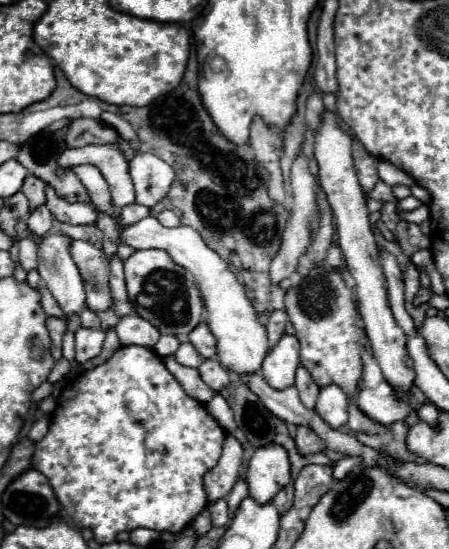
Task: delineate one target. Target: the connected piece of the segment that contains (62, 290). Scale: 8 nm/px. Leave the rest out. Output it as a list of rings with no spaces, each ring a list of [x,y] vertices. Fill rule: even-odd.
[[[51,231],[47,233],[39,243],[39,265],[37,265],[37,271],[45,283],[45,287],[51,291],[51,295],[55,297],[55,301],[59,303],[59,307],[63,309],[65,315],[71,315],[71,313],[81,313],[81,309],[85,307],[85,291],[83,291],[83,279],[79,275],[79,269],[69,253],[69,247],[71,247],[71,237],[59,233],[59,231]]]

